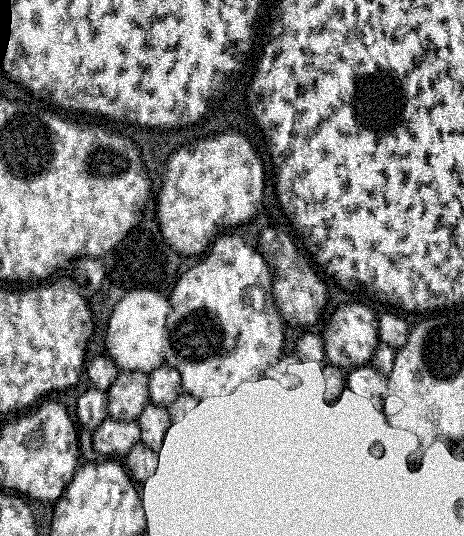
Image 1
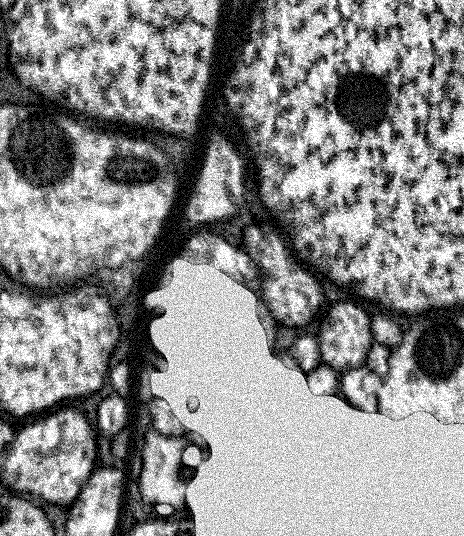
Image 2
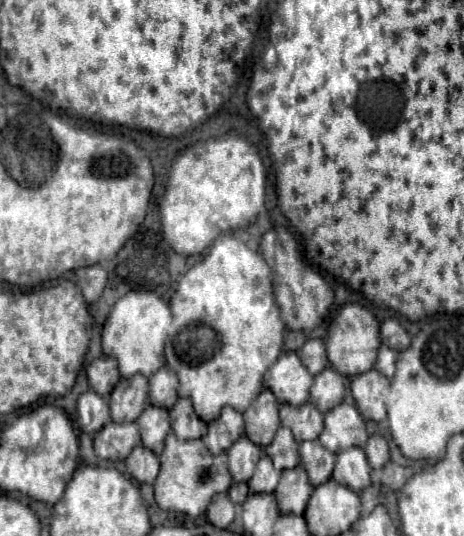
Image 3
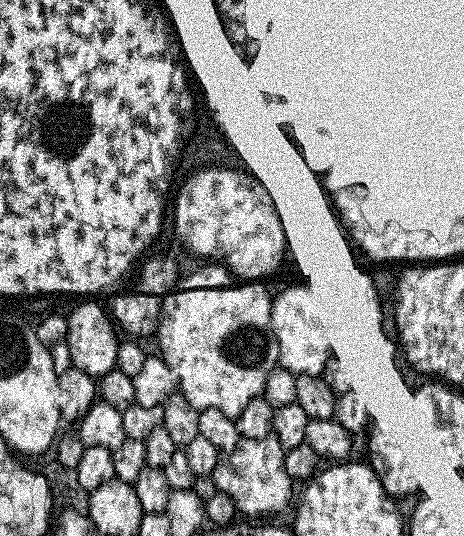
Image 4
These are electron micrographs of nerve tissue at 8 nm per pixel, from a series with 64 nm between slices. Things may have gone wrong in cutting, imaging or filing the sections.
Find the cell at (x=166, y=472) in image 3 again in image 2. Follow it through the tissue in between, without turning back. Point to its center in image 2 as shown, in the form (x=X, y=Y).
(x=174, y=469)

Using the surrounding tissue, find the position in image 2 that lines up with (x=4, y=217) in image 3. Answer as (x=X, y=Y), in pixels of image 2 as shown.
(x=19, y=220)

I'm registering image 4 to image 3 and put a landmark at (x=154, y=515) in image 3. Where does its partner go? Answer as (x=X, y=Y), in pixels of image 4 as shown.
(x=290, y=513)

